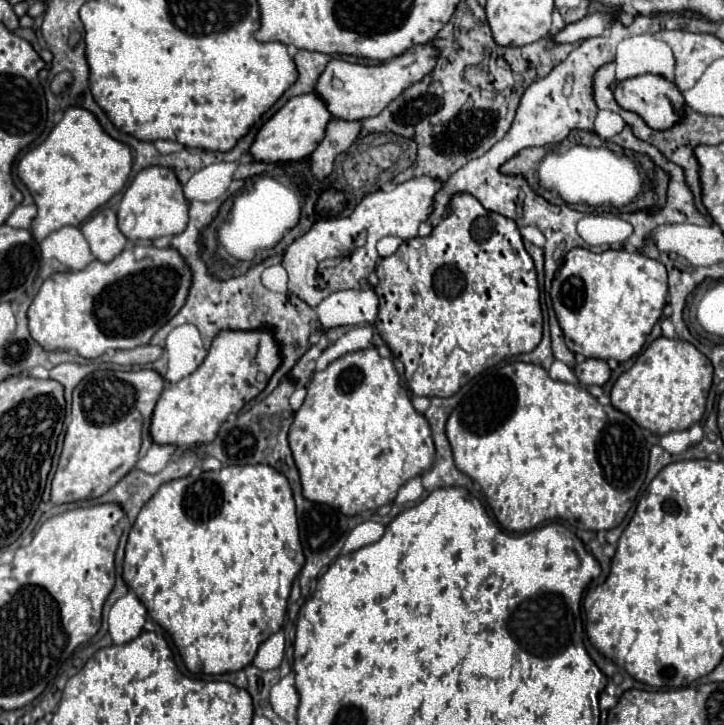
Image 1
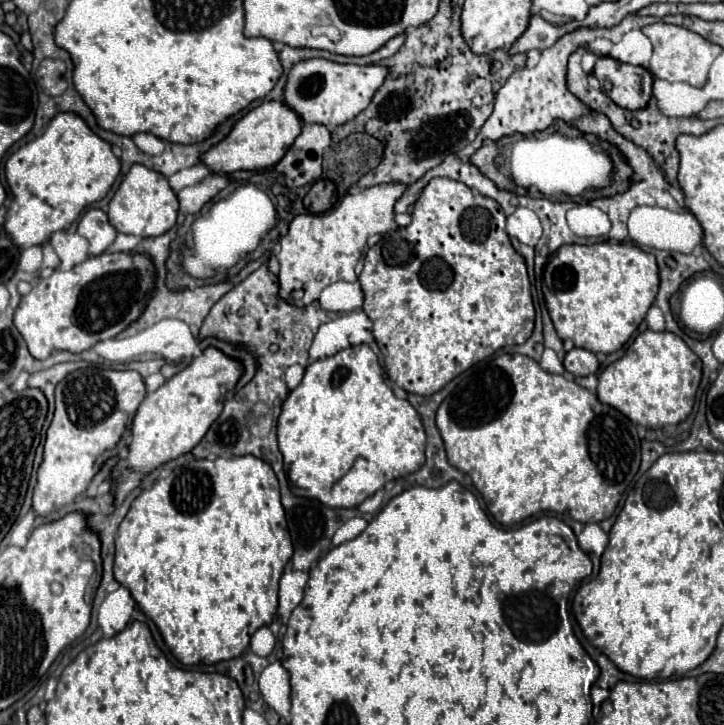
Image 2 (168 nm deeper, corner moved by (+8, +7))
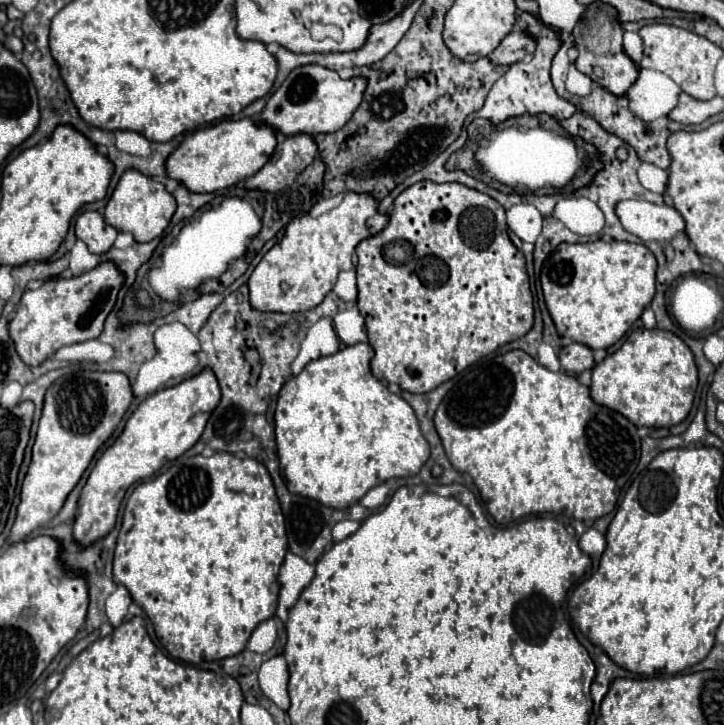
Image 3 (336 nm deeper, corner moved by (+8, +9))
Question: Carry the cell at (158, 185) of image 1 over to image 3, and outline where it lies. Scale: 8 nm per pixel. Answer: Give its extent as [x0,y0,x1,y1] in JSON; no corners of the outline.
[104,170,176,242]

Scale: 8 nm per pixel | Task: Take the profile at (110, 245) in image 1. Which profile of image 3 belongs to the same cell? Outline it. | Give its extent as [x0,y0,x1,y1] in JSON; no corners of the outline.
[76,210,118,254]

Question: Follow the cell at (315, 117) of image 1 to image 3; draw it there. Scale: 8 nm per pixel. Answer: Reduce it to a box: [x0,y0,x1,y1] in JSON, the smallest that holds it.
[168,118,278,192]

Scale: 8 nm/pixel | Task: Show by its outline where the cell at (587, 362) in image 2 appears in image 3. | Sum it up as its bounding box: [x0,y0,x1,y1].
[560,344,594,374]

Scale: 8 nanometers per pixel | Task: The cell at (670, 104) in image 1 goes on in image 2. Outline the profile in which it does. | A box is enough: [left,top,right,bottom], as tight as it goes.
[592,56,652,108]

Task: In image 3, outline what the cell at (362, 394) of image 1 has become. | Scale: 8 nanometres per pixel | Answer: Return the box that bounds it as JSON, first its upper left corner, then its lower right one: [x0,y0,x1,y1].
[274,344,430,508]

